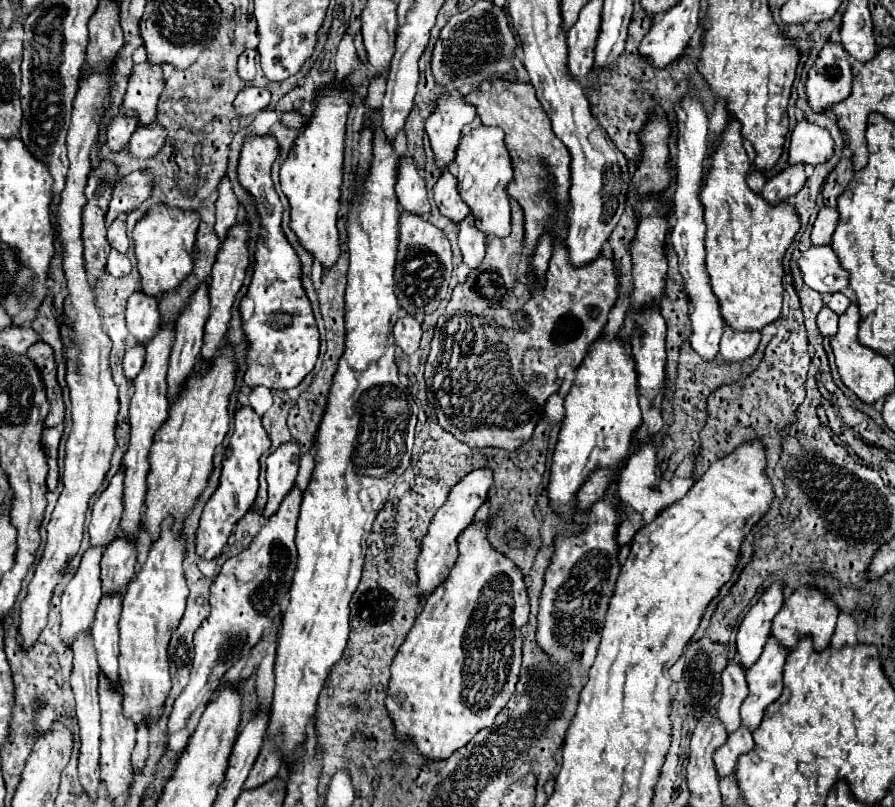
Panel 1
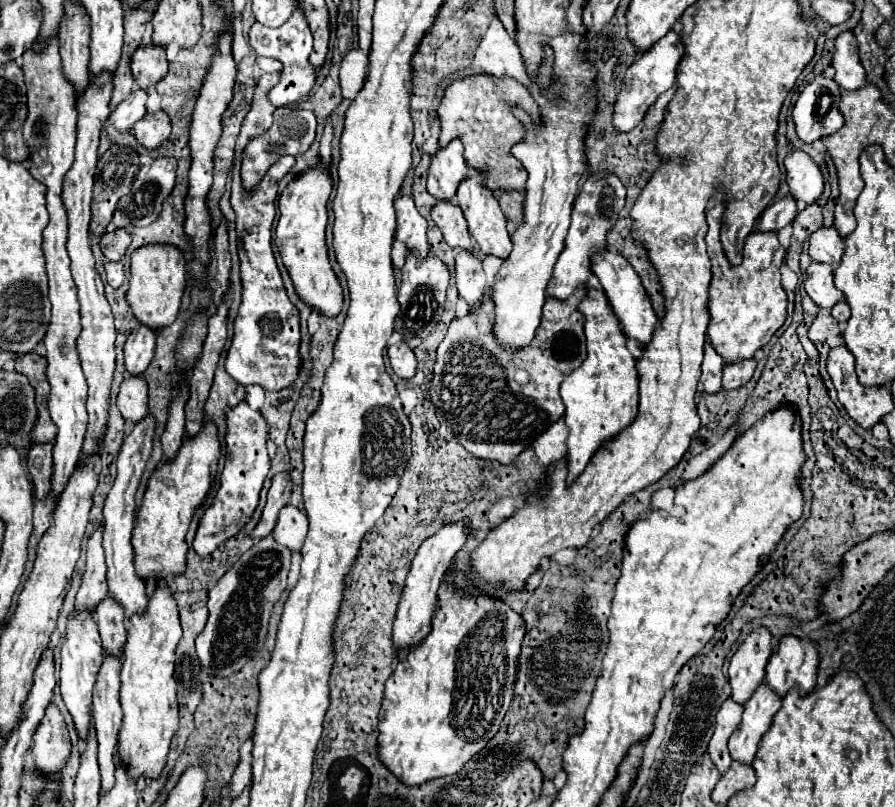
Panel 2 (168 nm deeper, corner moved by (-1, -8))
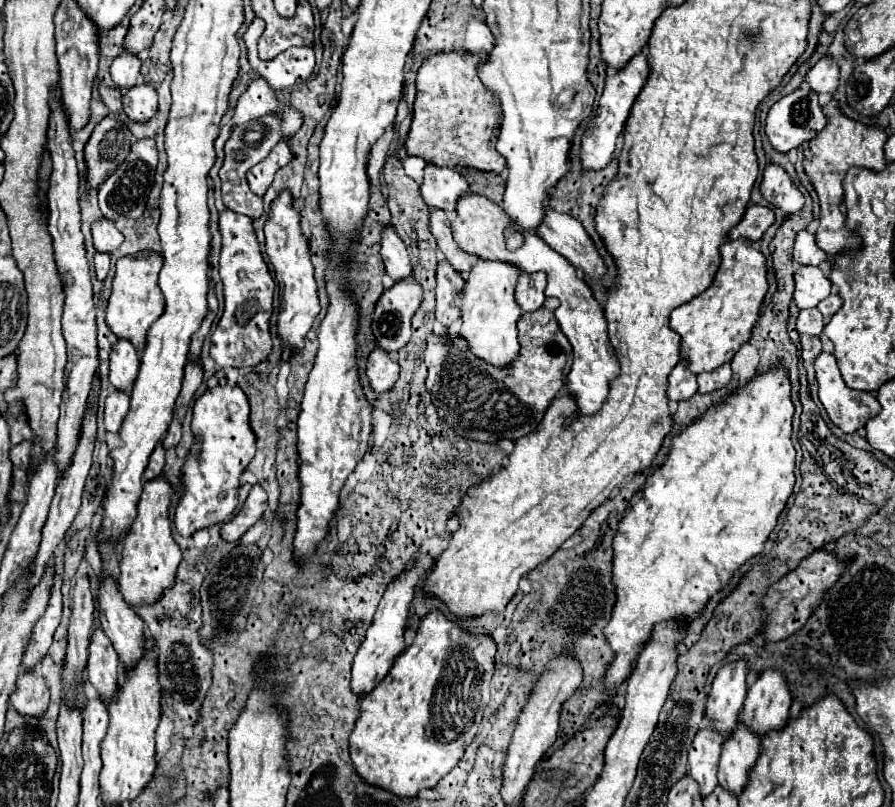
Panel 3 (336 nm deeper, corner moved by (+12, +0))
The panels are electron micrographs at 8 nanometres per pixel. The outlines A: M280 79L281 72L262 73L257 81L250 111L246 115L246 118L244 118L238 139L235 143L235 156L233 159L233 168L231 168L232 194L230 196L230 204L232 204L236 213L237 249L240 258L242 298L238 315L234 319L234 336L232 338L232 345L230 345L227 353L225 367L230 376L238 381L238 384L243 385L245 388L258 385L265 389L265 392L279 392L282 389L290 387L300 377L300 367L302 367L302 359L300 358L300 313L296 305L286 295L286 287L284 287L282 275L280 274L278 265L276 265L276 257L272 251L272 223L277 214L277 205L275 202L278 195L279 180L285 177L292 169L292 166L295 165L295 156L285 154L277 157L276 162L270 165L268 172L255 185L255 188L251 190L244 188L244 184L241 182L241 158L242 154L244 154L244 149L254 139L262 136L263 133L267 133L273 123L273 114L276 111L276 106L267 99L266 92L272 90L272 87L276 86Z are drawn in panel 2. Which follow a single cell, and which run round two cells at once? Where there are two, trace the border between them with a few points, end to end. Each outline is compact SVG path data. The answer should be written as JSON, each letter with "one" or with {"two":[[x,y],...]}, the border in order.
{"A":"one"}

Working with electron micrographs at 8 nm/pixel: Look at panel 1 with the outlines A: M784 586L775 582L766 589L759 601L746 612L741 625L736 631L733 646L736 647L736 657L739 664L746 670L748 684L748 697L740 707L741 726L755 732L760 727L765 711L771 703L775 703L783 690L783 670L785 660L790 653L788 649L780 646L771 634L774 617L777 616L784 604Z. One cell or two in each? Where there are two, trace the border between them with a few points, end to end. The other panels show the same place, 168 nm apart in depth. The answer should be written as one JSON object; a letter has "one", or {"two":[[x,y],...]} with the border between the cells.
{"A":{"two":[[769,635],[762,652],[746,670]]}}

